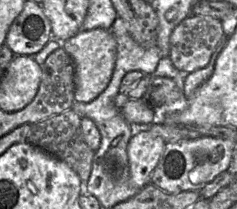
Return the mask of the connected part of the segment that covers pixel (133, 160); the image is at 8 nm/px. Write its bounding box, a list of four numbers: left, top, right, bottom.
[127,130,165,190]

